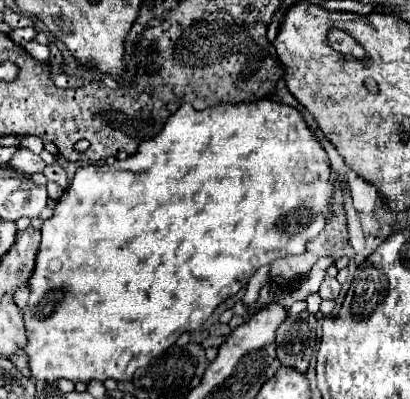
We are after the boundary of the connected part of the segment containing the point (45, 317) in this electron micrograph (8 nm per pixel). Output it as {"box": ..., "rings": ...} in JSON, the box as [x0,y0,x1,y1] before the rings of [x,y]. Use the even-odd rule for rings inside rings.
{"box":[22,99,334,383],"rings":[[[270,99],[242,105],[214,105],[204,111],[196,111],[192,105],[182,105],[154,139],[144,141],[138,147],[136,155],[116,161],[114,165],[80,167],[70,187],[58,199],[52,217],[42,225],[42,245],[36,253],[32,281],[28,281],[30,299],[22,309],[28,343],[22,351],[28,355],[32,377],[46,383],[56,383],[58,379],[70,379],[74,383],[90,383],[92,379],[130,381],[138,367],[148,365],[154,357],[164,353],[164,349],[172,347],[182,333],[196,331],[226,297],[236,295],[248,283],[258,267],[270,265],[274,259],[286,255],[304,253],[306,243],[324,229],[330,213],[330,203],[334,197],[330,175],[332,169],[326,159],[326,151],[316,141],[302,115],[294,107],[280,105]]]}

